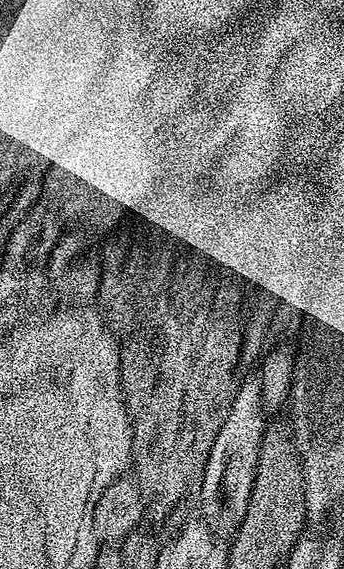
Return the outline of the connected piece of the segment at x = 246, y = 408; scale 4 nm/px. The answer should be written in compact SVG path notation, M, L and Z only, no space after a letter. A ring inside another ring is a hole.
M261 380L243 381L236 391L236 399L232 399L232 407L228 407L228 415L220 427L220 435L216 435L216 443L212 443L208 467L204 467L200 513L202 509L201 516L215 534L233 534L242 521L244 511L248 511L254 473L258 470L260 443L268 428L267 421L262 419L262 413L264 414Z

